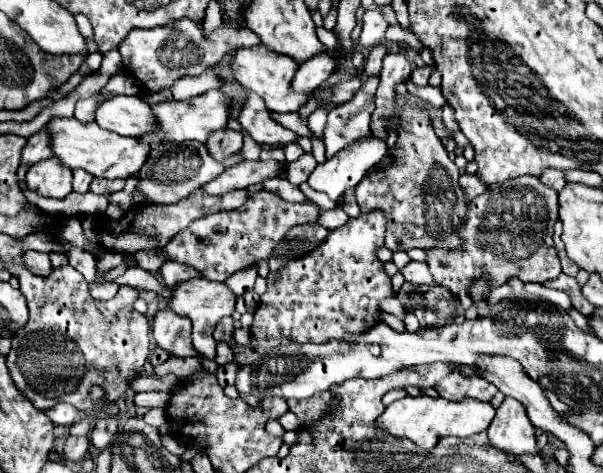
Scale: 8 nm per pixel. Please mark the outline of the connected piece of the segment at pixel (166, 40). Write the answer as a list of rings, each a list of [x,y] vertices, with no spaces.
[[[181,20],[181,28],[165,26],[153,30],[133,30],[121,44],[119,52],[123,56],[123,68],[133,74],[141,86],[149,92],[163,90],[181,76],[197,76],[209,66],[217,64],[227,52],[259,46],[261,38],[249,28],[233,28],[231,24],[221,24],[211,32],[209,38],[203,36],[203,24],[193,24],[193,20]]]

